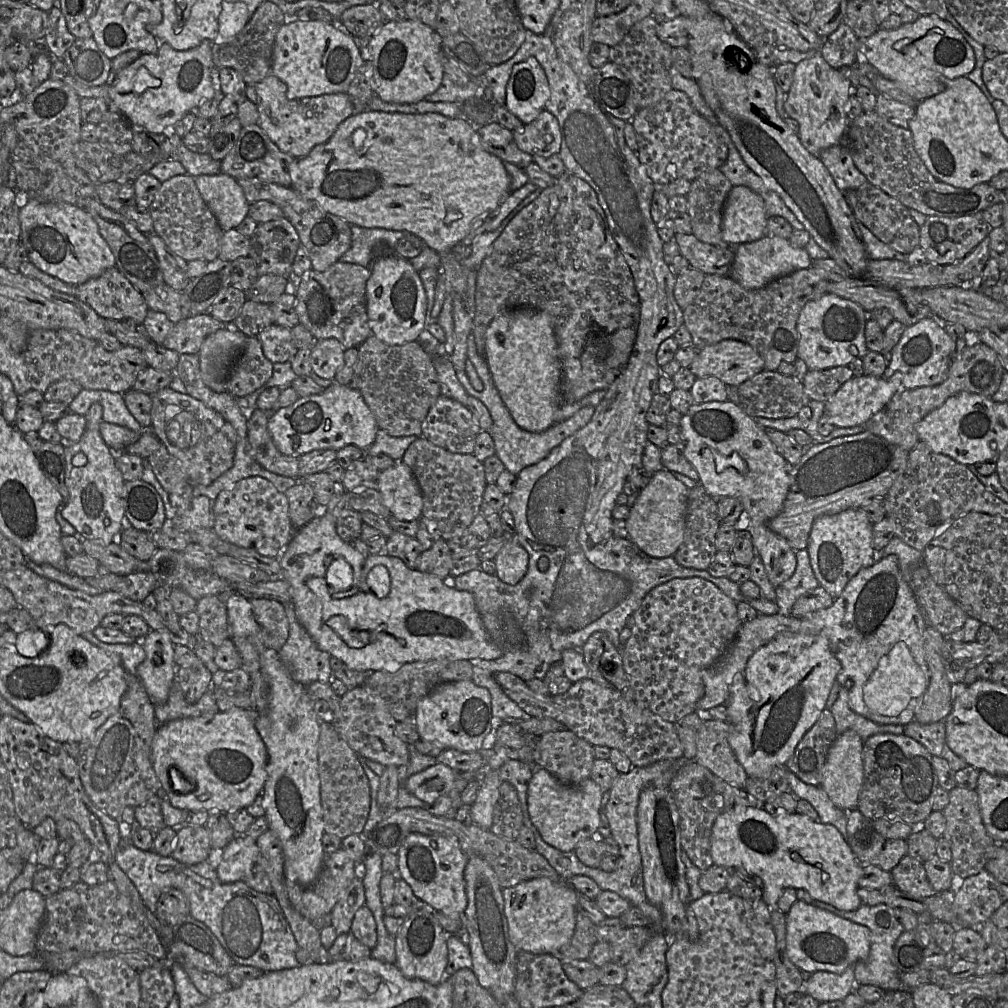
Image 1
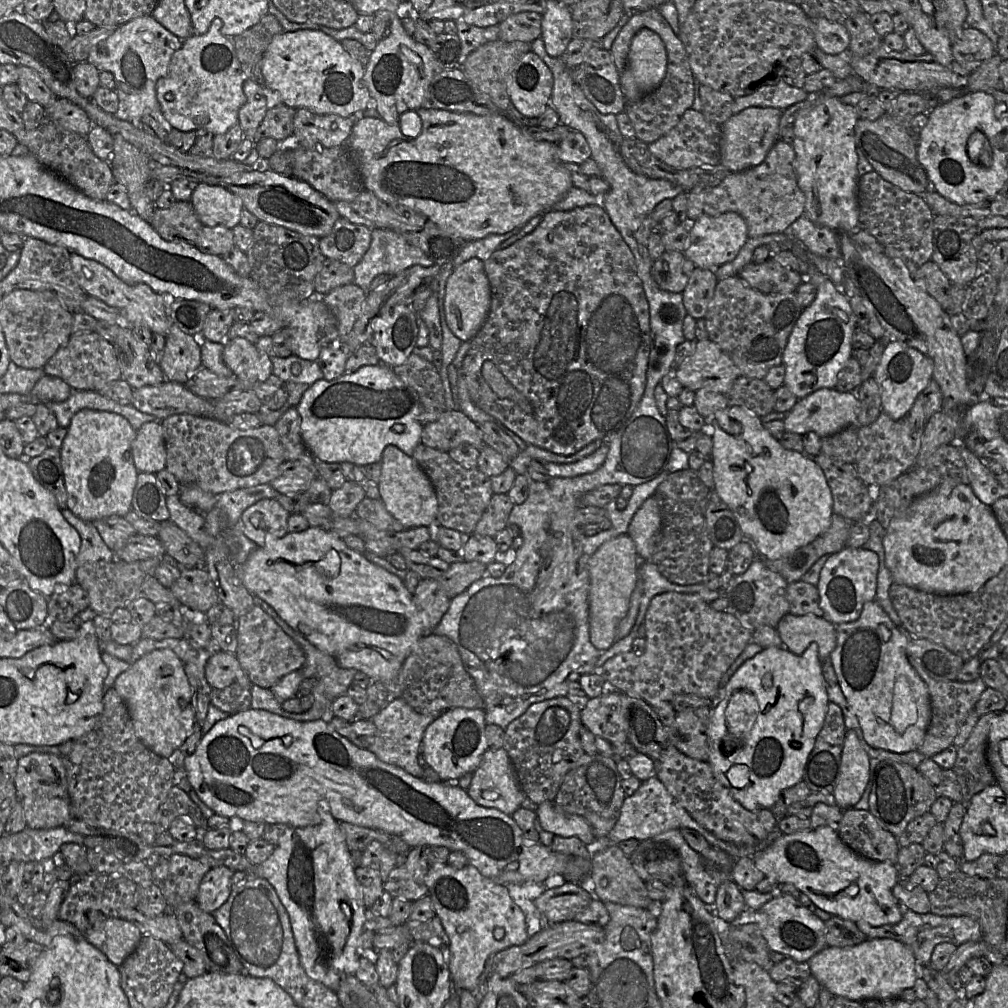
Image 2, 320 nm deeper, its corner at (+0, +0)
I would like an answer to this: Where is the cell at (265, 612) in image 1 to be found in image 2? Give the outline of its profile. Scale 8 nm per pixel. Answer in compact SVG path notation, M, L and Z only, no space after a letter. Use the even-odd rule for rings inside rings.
M255 604L248 613L236 619L237 657L251 683L270 689L285 675L299 670L305 662L302 647L288 636L262 608Z

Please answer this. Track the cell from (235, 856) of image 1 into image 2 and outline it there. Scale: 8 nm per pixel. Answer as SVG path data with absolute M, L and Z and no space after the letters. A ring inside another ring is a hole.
M225 866L211 867L200 882L196 903L201 910L212 913L229 897L232 870Z

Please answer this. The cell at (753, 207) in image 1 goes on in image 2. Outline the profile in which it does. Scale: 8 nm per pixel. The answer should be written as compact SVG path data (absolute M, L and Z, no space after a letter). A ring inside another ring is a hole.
M726 212L716 216L701 216L692 227L689 227L689 243L683 254L696 267L715 270L735 259L748 238L746 221L736 212Z

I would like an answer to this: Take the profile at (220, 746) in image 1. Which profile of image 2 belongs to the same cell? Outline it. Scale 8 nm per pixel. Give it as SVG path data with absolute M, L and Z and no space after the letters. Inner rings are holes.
M252 708L229 715L227 718L216 722L206 734L202 735L194 753L186 757L184 770L187 780L199 799L213 810L216 815L228 817L230 819L228 828L233 831L241 830L242 821L254 821L267 824L283 823L292 827L314 826L321 822L322 812L329 812L338 822L348 822L361 827L378 829L396 835L411 848L417 846L443 846L450 851L460 851L466 856L468 864L477 868L483 876L506 887L509 884L523 884L526 882L544 883L550 877L562 876L566 882L578 883L580 886L584 886L584 888L591 891L588 877L591 870L591 859L583 859L582 857L555 852L539 841L526 838L510 815L506 815L496 808L485 808L478 805L471 799L467 791L458 786L457 780L452 780L451 783L427 783L423 779L412 776L398 766L379 760L375 754L367 749L357 747L348 738L338 734L329 723L322 719L300 722L266 710Z

